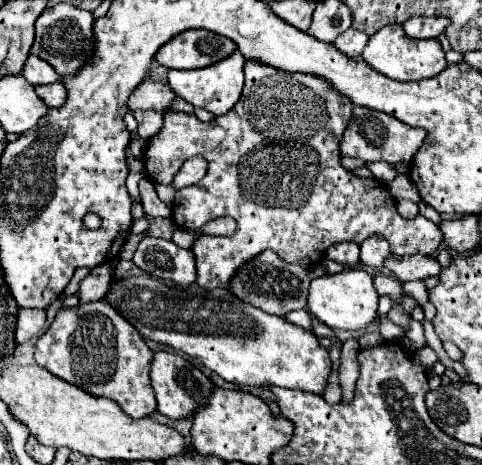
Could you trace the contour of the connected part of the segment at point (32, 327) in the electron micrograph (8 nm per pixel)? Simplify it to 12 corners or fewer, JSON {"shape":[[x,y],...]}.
{"shape":[[20,309],[16,343],[36,337],[46,323],[44,309]]}

